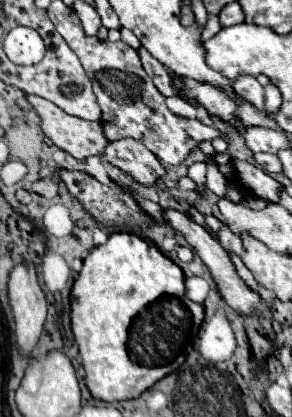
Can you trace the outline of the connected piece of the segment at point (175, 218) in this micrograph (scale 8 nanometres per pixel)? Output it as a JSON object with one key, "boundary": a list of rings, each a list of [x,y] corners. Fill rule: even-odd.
{"boundary":[[[165,210],[165,218],[167,218],[167,222],[169,222],[175,230],[179,230],[179,232],[187,238],[187,242],[195,248],[195,252],[199,254],[199,258],[203,260],[203,264],[211,270],[211,276],[213,276],[213,280],[217,282],[219,294],[223,296],[223,300],[225,300],[235,312],[239,312],[239,314],[255,314],[259,306],[269,306],[269,304],[271,304],[271,302],[263,300],[259,294],[251,292],[251,290],[243,284],[243,280],[237,276],[237,272],[235,272],[235,268],[233,268],[233,264],[231,264],[231,260],[229,260],[225,248],[223,248],[217,240],[213,240],[199,224],[195,224],[193,218],[185,216],[185,214],[179,212],[179,210]]]}

